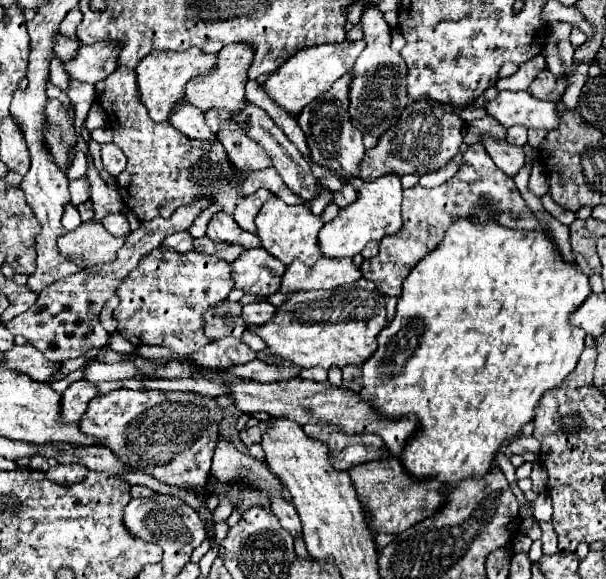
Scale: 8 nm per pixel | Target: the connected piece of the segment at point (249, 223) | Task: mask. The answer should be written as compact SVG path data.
M260 188L258 192L246 196L246 198L236 206L236 212L234 212L234 220L238 222L238 226L240 226L242 230L254 234L254 232L256 232L254 218L256 218L256 214L260 212L262 204L264 204L266 200L270 200L270 198L274 198L272 192L268 192L268 190L264 190L264 188Z

